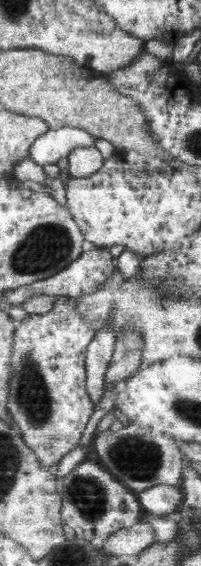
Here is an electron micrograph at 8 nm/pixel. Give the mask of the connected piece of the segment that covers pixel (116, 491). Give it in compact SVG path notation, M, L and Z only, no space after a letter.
M86 459L62 477L61 519L64 525L73 528L76 538L100 544L120 528L140 522L143 508L136 493L111 476L98 462Z

